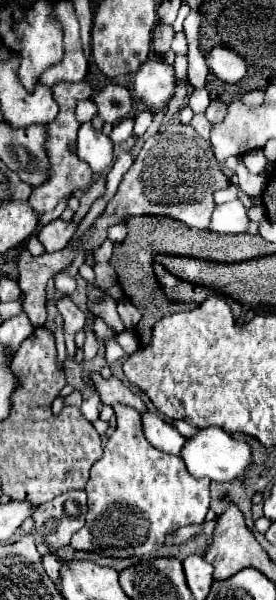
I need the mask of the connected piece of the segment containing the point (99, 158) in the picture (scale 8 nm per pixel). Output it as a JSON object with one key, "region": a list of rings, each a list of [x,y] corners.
{"region":[[[84,122],[78,130],[78,150],[76,154],[88,162],[94,174],[106,174],[114,164],[114,144],[108,136],[94,130],[90,122]]]}

